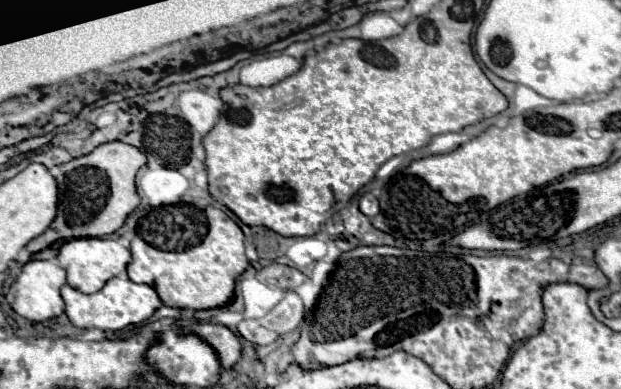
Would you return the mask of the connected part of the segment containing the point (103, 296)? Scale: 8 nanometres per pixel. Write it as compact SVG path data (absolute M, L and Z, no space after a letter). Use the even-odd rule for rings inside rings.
M113 277L105 283L101 291L91 295L85 295L69 285L63 285L61 297L65 301L65 313L73 325L81 329L101 329L101 331L121 331L129 325L139 325L147 321L155 313L155 309L163 305L153 287L133 283L129 277Z

